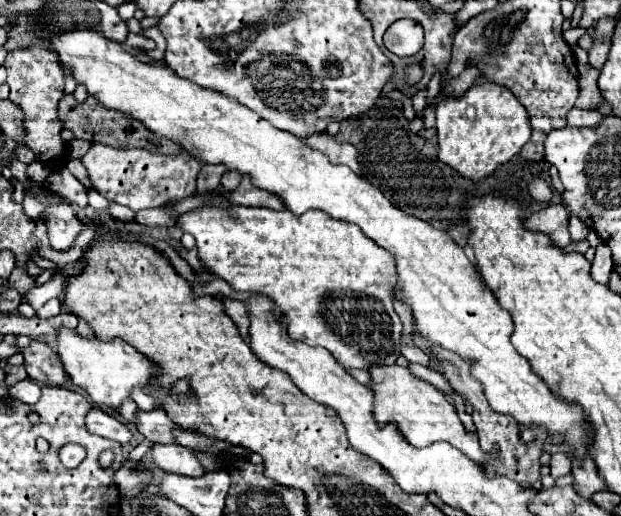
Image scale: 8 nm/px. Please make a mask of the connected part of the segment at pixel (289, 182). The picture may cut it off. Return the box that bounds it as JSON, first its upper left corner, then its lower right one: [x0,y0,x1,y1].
[47,29,591,457]

